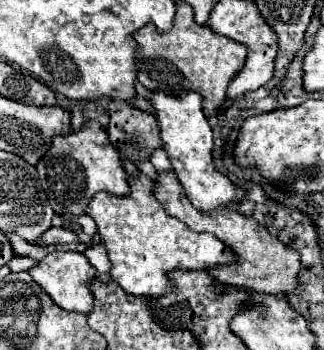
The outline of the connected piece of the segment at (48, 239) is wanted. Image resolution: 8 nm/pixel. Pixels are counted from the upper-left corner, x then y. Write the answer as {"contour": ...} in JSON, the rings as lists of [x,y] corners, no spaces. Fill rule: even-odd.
{"contour":[[[51,227],[43,237],[37,239],[39,247],[57,245],[57,243],[77,243],[77,235],[73,231],[63,229],[63,227]]]}

